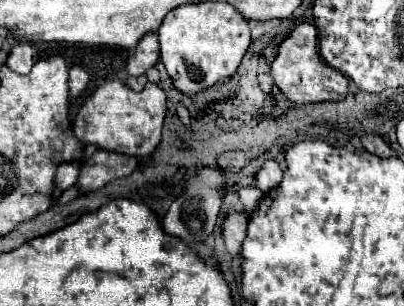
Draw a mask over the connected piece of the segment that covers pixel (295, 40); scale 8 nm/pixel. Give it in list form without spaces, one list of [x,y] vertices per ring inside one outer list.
[[[298,24],[290,36],[280,44],[278,56],[270,64],[270,74],[276,86],[288,96],[294,104],[308,104],[308,102],[324,102],[324,100],[342,100],[348,92],[348,78],[328,66],[320,52],[318,52],[318,32],[312,24]]]

